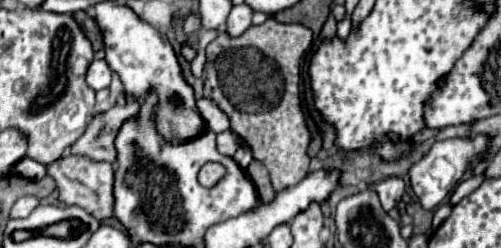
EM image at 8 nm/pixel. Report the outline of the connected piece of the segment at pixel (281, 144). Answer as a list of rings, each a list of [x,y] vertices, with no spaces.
[[[268,18],[262,26],[250,26],[240,38],[228,38],[228,34],[220,32],[206,48],[206,66],[204,66],[204,98],[210,98],[218,104],[218,108],[228,116],[230,130],[236,132],[244,146],[252,150],[254,160],[262,162],[272,180],[274,190],[284,190],[288,186],[294,186],[308,174],[310,156],[308,146],[312,142],[312,132],[306,126],[306,118],[302,112],[302,100],[300,100],[300,62],[306,50],[312,46],[312,30],[302,24],[282,24],[274,18]]]

